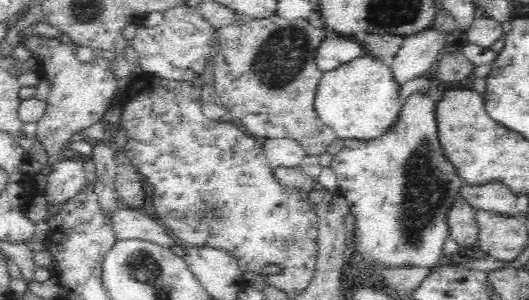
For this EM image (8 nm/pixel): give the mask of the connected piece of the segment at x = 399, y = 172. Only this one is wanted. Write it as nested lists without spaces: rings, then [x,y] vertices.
[[[413,94],[409,96],[401,110],[400,122],[389,130],[389,133],[377,138],[375,140],[353,140],[345,139],[344,146],[341,148],[339,154],[333,156],[333,162],[331,162],[331,169],[335,172],[338,188],[341,194],[347,199],[348,212],[353,214],[355,218],[355,232],[353,232],[353,248],[356,254],[361,256],[359,260],[359,266],[363,270],[373,270],[375,272],[375,264],[381,264],[383,268],[409,268],[410,266],[417,266],[417,268],[429,268],[431,271],[436,267],[439,267],[442,263],[448,261],[448,258],[443,254],[443,244],[445,240],[450,236],[449,225],[447,225],[447,216],[449,216],[449,210],[453,208],[456,198],[459,195],[459,190],[464,181],[461,175],[458,174],[457,168],[454,163],[447,158],[445,150],[441,147],[439,142],[440,136],[438,135],[438,123],[436,118],[436,107],[432,96]]]

